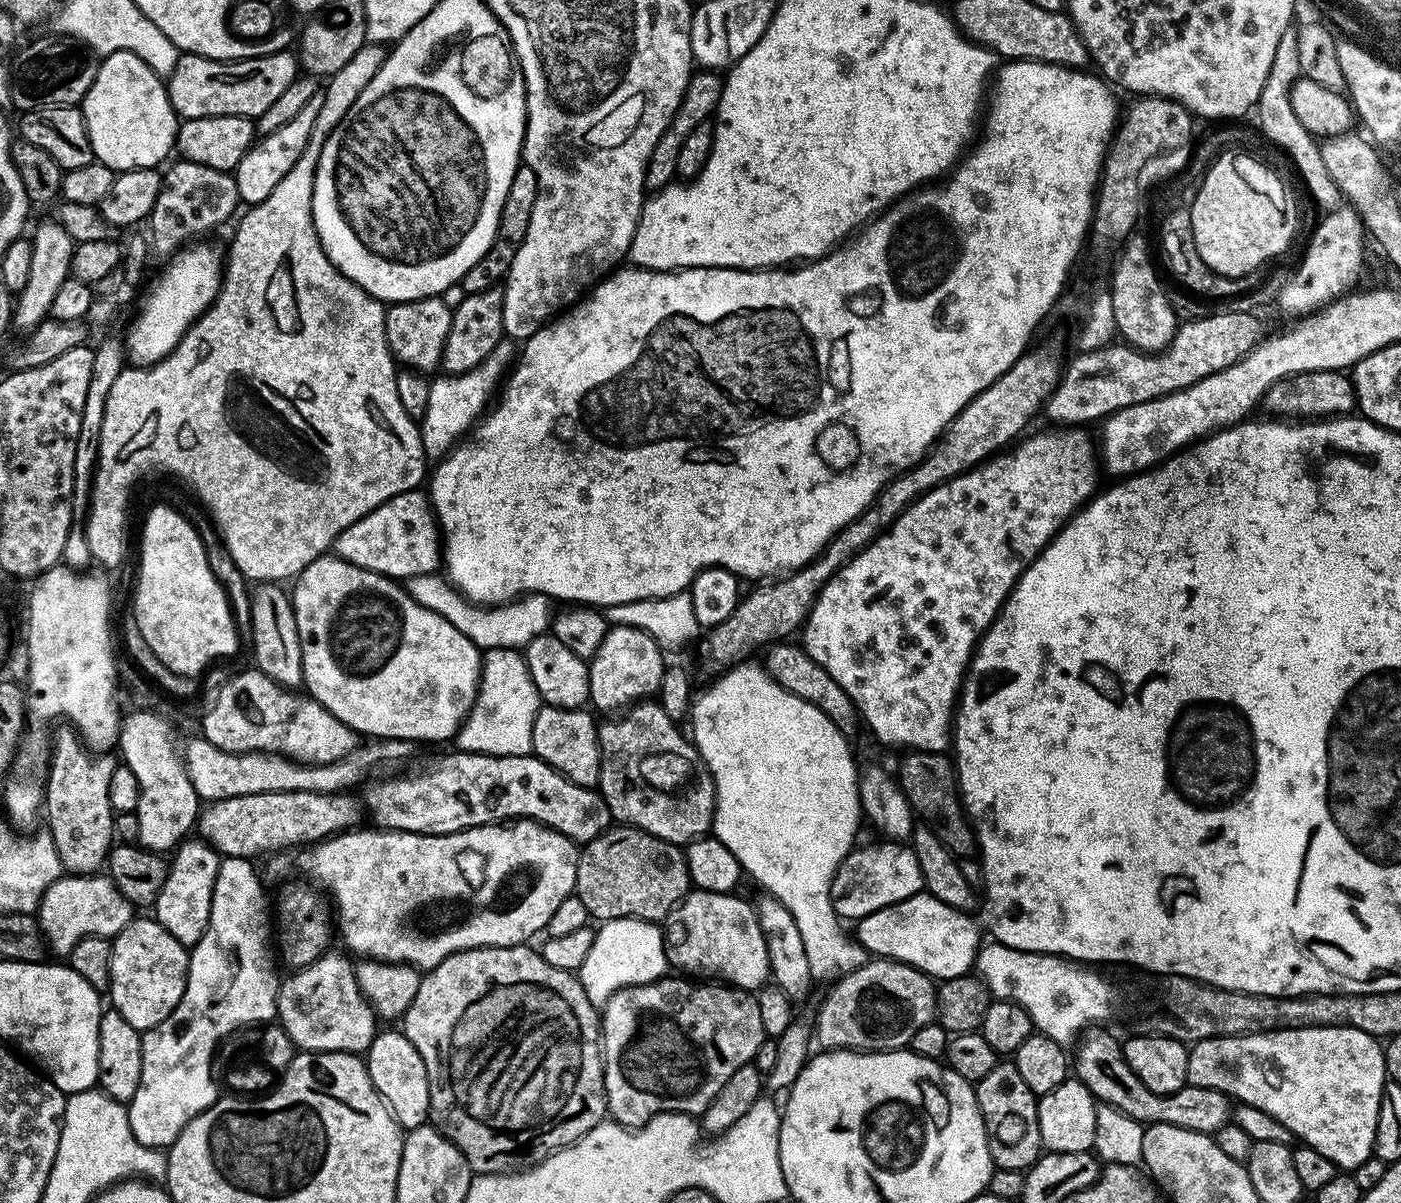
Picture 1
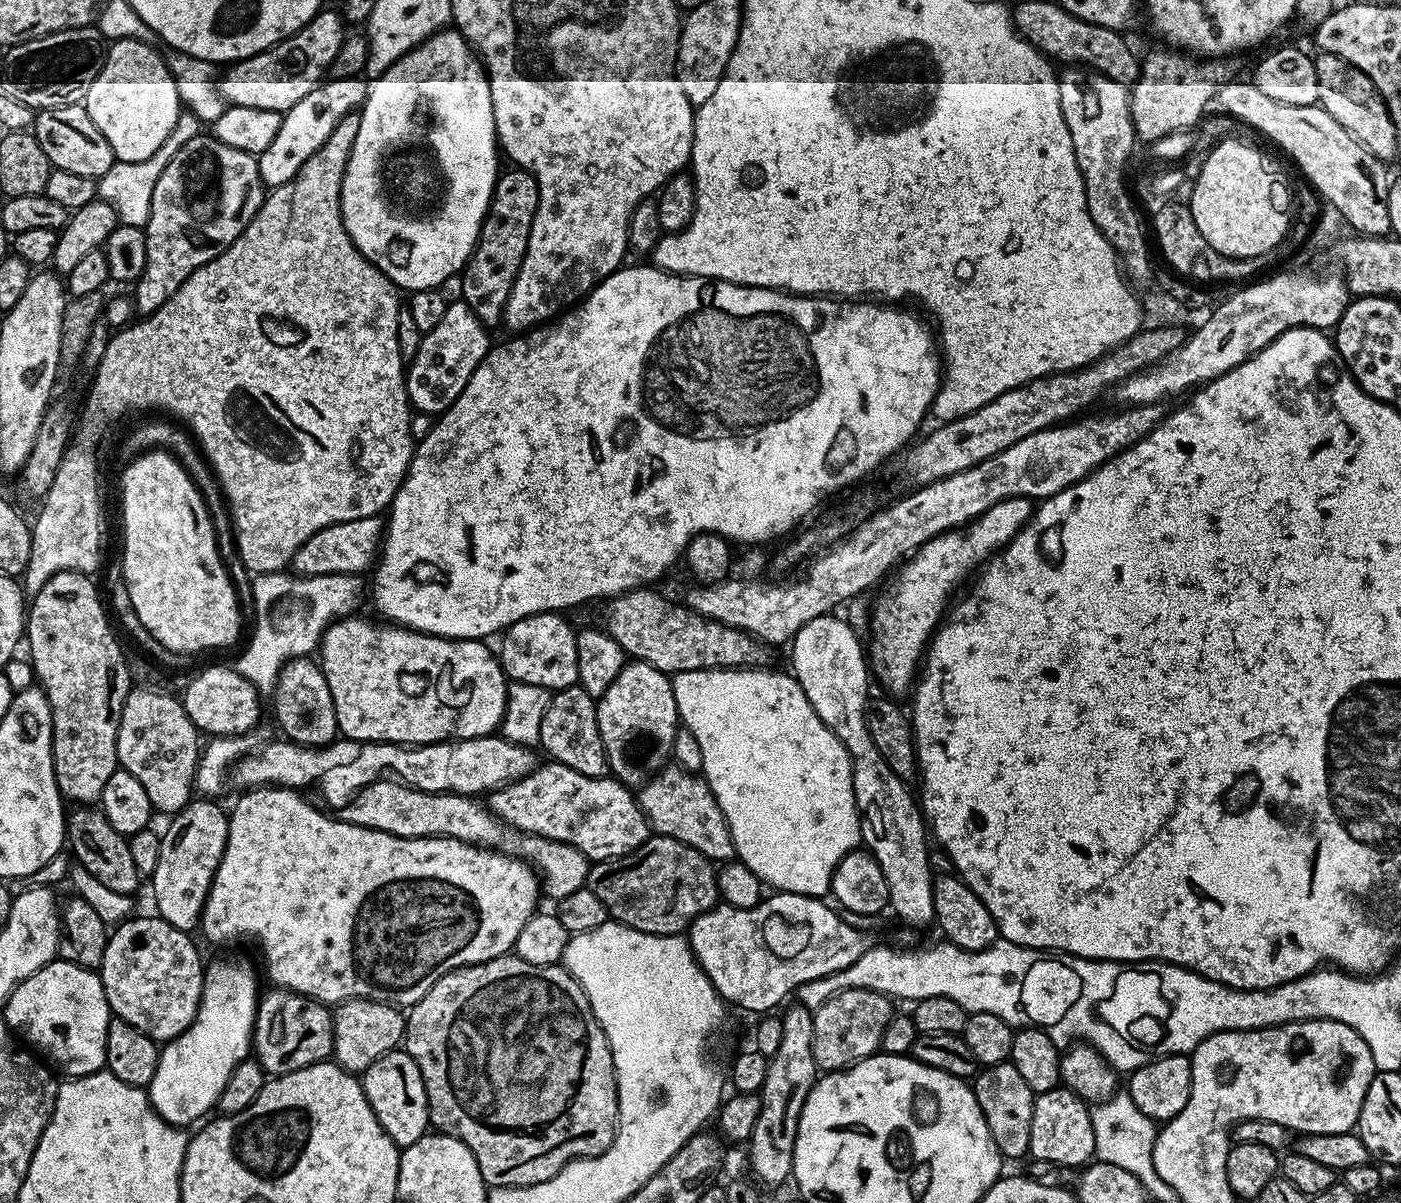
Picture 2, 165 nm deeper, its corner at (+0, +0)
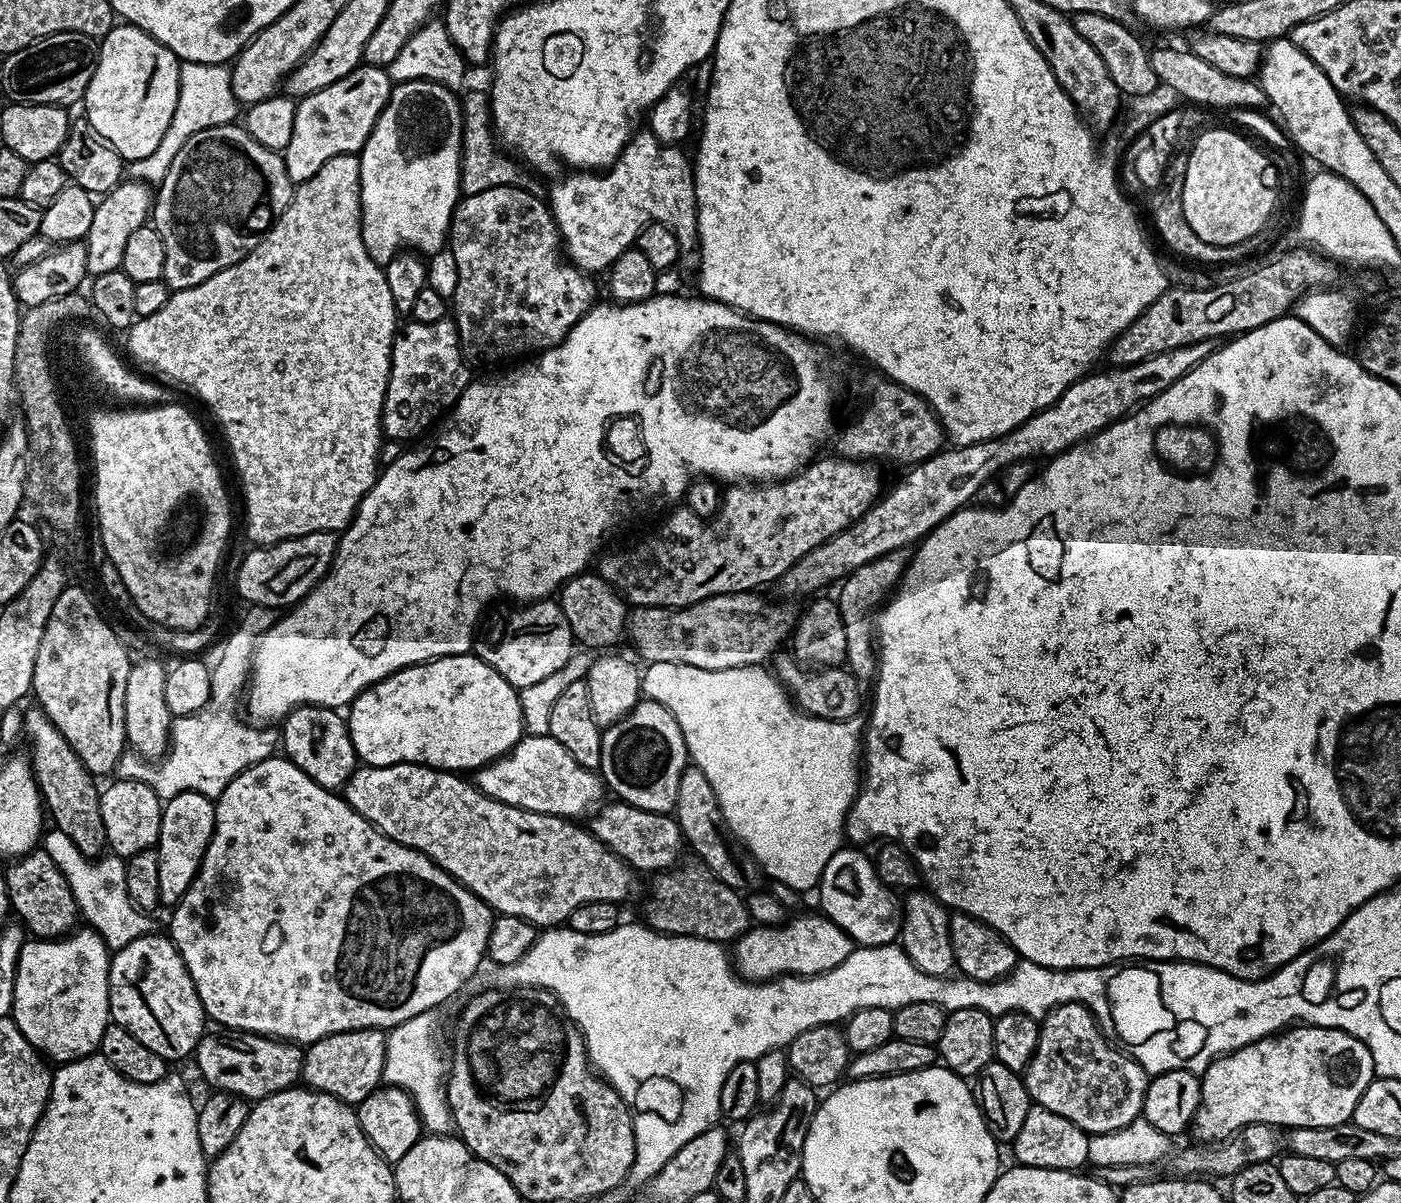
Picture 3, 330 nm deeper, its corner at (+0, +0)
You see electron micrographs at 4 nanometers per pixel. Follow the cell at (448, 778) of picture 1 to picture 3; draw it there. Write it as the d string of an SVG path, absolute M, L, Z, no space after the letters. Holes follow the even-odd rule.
M623 802L612 803L616 804L605 803L591 813L590 831L619 860L623 860L629 868L637 873L655 874L673 867L681 859L681 857L679 858L680 847L683 849L686 841L680 832L680 823L676 821L675 815L642 810L638 806L630 806Z

